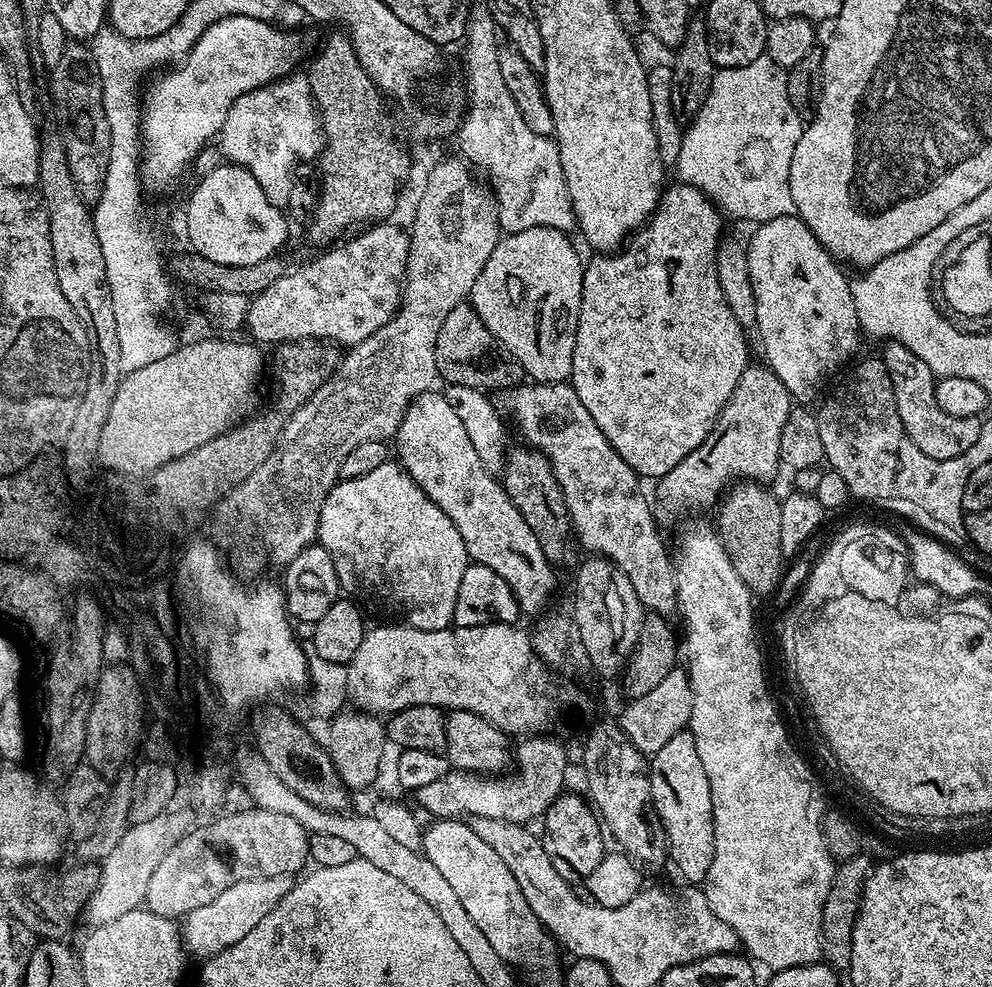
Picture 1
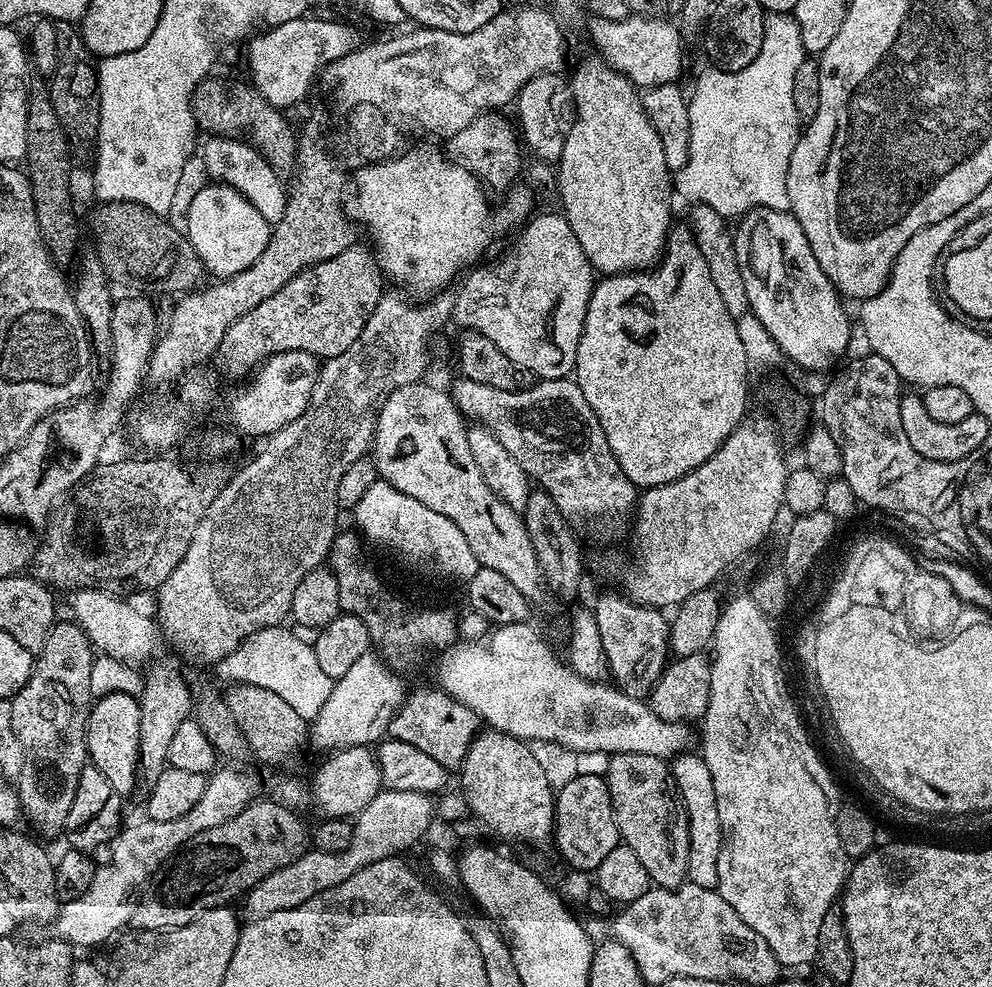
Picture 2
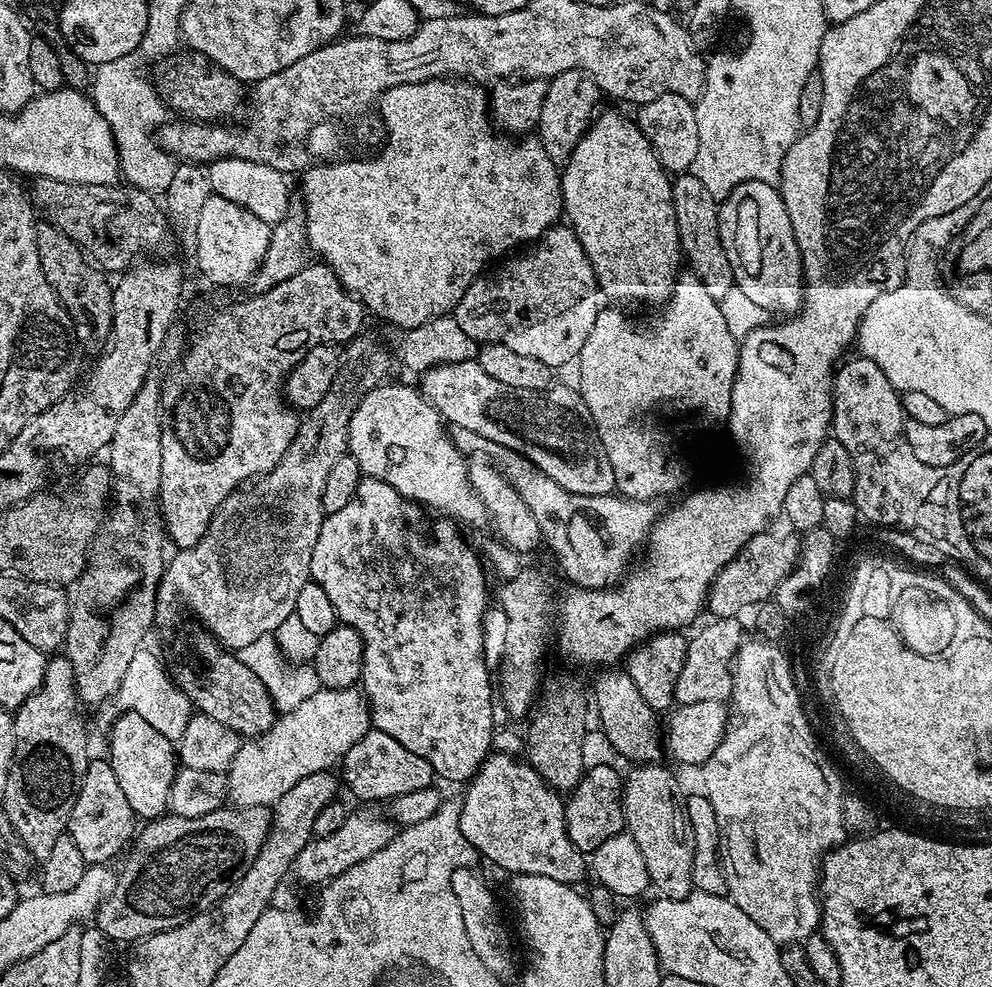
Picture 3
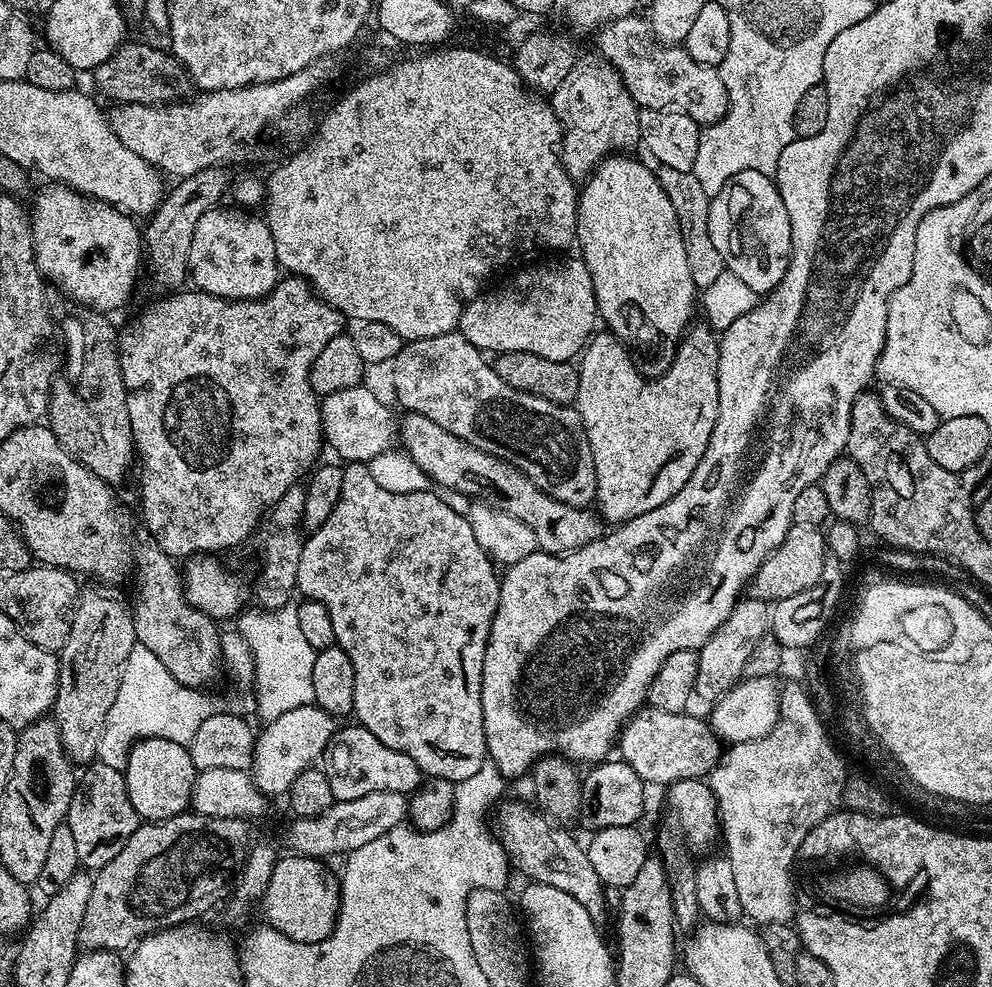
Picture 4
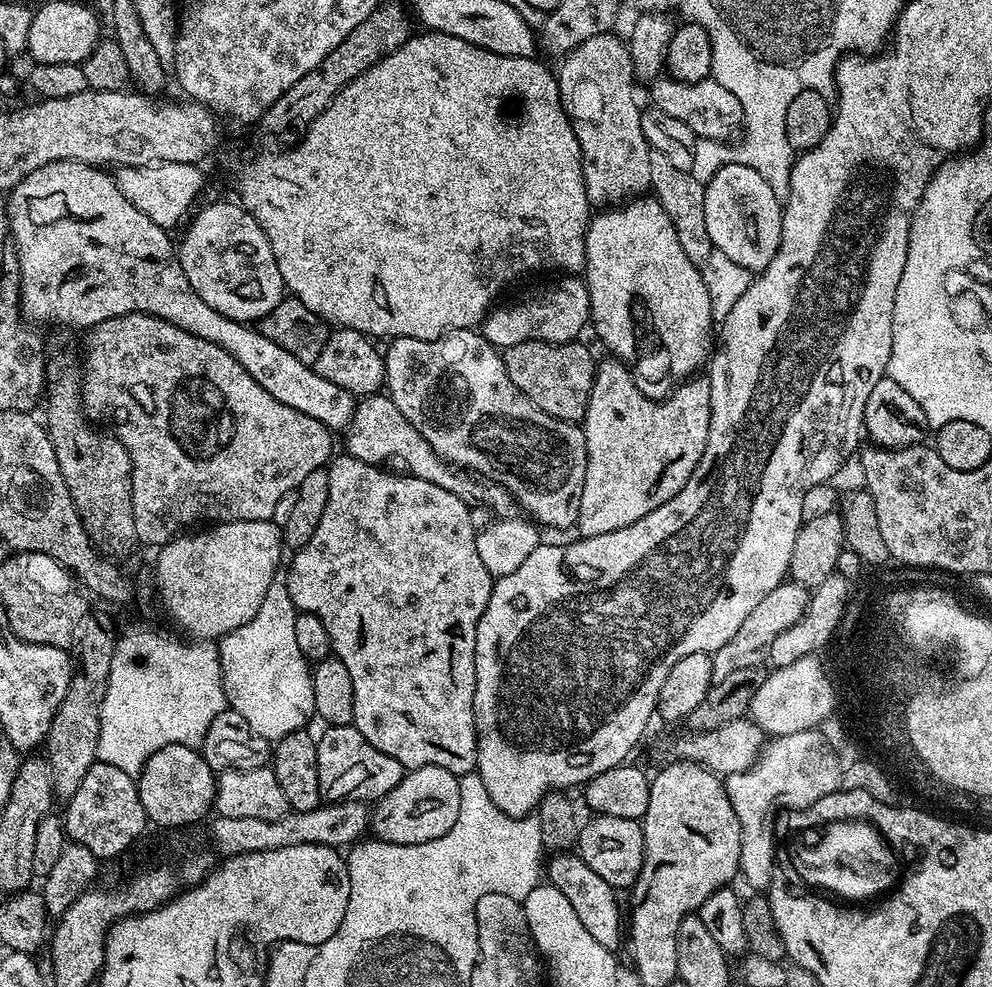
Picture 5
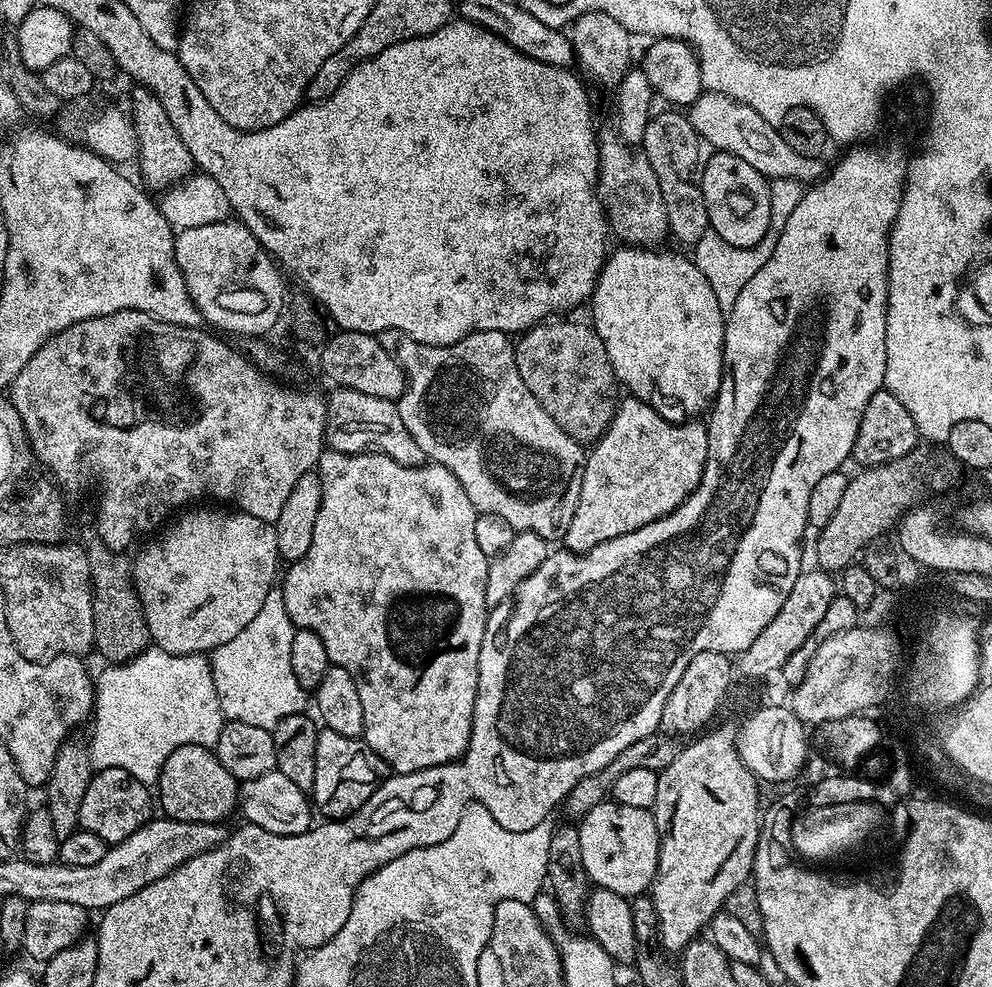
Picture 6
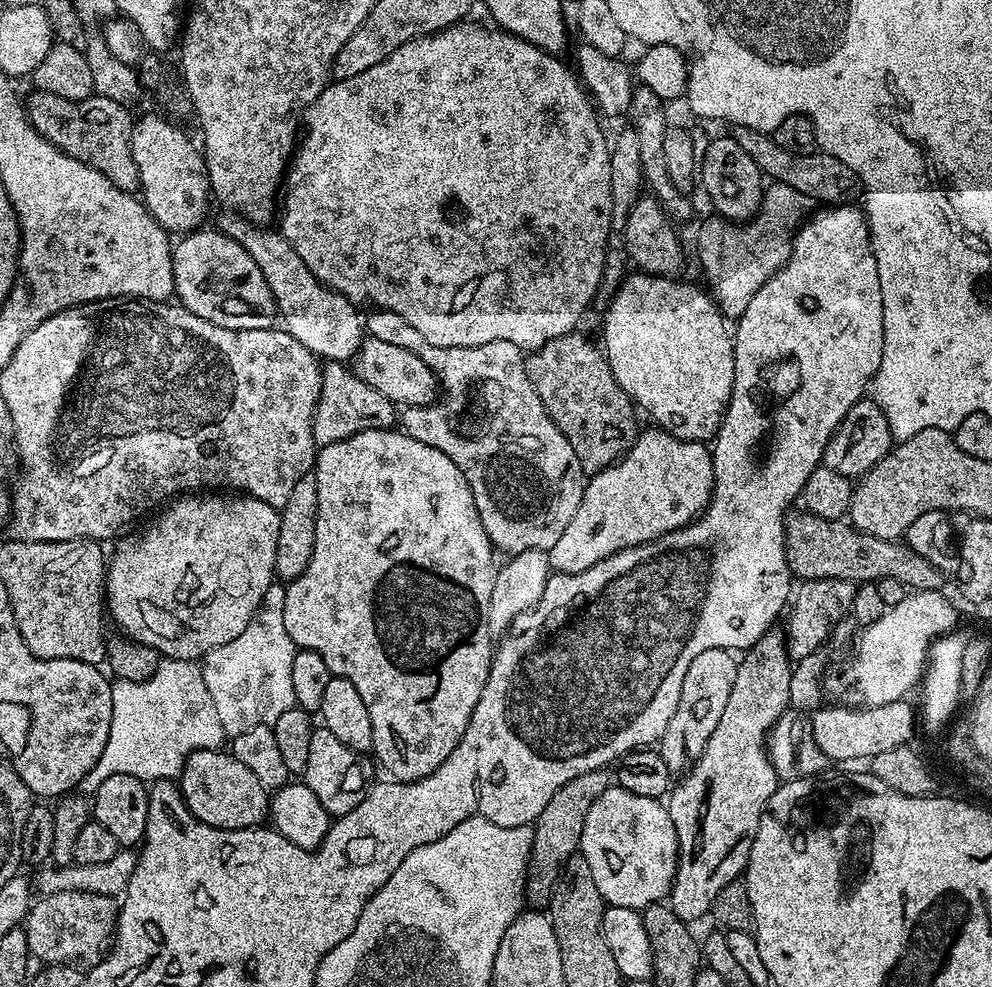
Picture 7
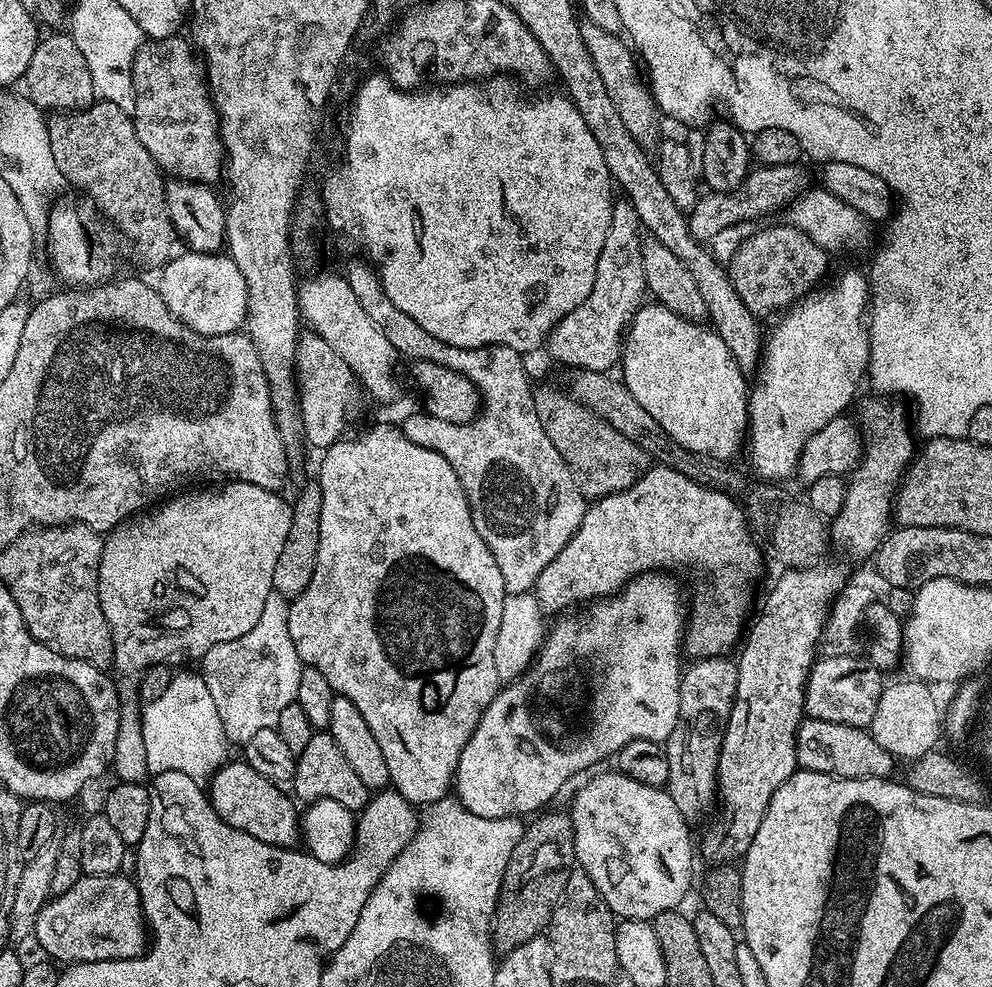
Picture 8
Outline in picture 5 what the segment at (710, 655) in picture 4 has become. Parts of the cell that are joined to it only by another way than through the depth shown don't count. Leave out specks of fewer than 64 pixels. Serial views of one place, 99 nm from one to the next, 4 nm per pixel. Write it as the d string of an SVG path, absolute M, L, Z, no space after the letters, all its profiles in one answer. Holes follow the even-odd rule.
M785 582L770 590L770 594L766 594L766 598L762 598L762 602L758 602L758 606L750 610L750 618L746 618L746 622L738 626L738 634L734 634L730 642L726 642L716 652L711 653L713 681L722 680L736 670L753 667L752 655L755 652L763 653L772 645L774 638L782 634L782 630L794 626L794 622L800 620L804 611L808 609L809 595L809 589L795 582Z

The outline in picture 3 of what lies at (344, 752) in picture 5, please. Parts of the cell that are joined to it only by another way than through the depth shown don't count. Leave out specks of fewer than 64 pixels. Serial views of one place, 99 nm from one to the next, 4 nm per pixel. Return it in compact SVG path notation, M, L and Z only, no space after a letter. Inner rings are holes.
M370 730L350 750L346 750L342 761L344 780L360 802L390 802L395 796L414 794L414 790L431 788L434 784L432 764L426 758L418 758L414 750L406 750L402 742L394 742L390 734Z

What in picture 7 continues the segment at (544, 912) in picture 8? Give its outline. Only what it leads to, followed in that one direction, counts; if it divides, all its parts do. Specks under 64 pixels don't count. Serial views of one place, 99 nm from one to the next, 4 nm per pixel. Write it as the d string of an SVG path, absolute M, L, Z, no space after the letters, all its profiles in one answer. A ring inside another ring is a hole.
M609 769L586 771L585 774L576 775L570 782L566 782L566 785L559 787L554 792L554 797L547 802L542 814L533 824L533 847L526 885L526 900L529 905L544 906L551 901L565 865L568 864L569 858L579 851L582 828L585 826L586 814L589 813L590 806L613 785L613 782L614 776Z

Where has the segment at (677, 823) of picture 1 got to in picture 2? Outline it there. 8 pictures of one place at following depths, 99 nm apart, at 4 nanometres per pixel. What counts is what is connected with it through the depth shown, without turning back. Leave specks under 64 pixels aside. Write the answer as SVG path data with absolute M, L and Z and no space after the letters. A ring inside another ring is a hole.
M689 750L671 761L673 782L688 815L689 862L687 883L703 888L715 888L718 882L718 858L722 850L724 835L722 822L718 822L718 798L714 798L714 778L710 778L710 766L706 766L703 755Z

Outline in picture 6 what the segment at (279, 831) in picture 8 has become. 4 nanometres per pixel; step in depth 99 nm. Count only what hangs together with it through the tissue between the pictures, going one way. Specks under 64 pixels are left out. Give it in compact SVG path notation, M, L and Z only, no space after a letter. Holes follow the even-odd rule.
M197 744L178 746L178 750L166 758L154 788L158 793L159 811L161 808L164 811L161 813L169 820L218 824L227 821L227 816L238 808L237 779L222 766L212 748L203 748Z

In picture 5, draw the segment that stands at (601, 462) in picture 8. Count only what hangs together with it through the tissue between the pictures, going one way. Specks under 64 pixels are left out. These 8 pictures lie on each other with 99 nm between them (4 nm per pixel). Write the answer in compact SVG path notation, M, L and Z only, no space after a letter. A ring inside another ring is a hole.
M518 342L518 346L503 349L506 374L510 374L510 382L514 382L514 386L518 386L518 390L538 406L538 410L546 410L546 414L559 420L583 421L598 360L592 357L586 345L580 343Z

